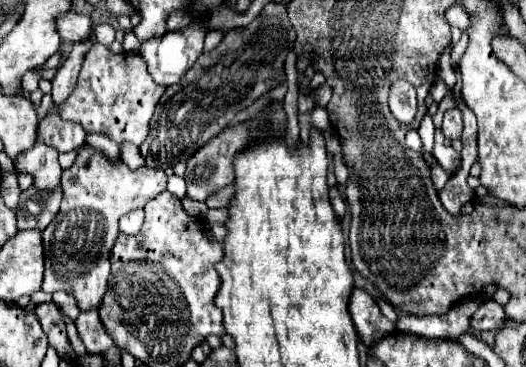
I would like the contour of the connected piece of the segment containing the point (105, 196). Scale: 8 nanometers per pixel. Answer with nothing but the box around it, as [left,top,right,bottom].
[43,145,167,311]

